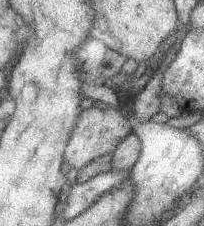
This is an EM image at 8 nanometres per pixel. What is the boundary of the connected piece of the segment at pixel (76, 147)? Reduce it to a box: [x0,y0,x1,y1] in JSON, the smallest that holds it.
[64,105,131,170]

